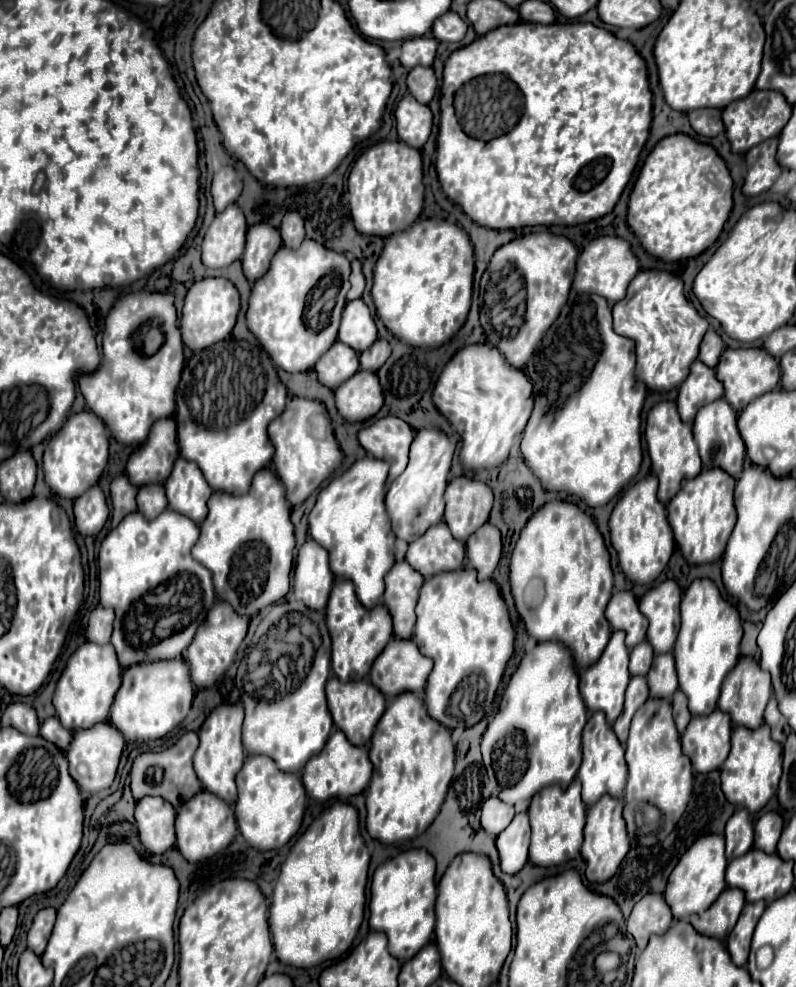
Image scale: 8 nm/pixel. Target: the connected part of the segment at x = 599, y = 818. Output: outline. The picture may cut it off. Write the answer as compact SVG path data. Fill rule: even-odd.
M602 797L598 803L588 807L588 819L584 827L584 845L580 853L588 863L586 879L590 883L608 881L616 873L624 855L630 849L630 837L628 837L626 823L622 817L622 807L624 807L622 799L616 799L616 797Z

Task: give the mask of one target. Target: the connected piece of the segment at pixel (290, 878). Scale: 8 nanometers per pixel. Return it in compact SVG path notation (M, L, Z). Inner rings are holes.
M336 801L318 819L314 819L310 829L306 829L298 837L280 867L270 905L270 933L276 955L282 963L294 967L314 967L318 963L338 959L350 949L364 919L364 889L368 881L368 863L370 855L358 829L358 811L348 803Z

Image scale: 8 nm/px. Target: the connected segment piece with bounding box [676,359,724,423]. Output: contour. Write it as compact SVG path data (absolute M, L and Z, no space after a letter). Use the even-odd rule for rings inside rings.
M696 359L694 365L690 365L690 375L680 385L678 399L676 399L682 421L692 423L696 411L706 403L720 399L722 393L724 389L722 383L716 379L716 371L702 365L702 361Z

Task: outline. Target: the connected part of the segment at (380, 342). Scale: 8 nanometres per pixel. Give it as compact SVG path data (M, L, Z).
M376 339L374 345L370 345L370 349L364 349L360 353L360 369L378 371L388 357L390 357L390 343L386 339Z

